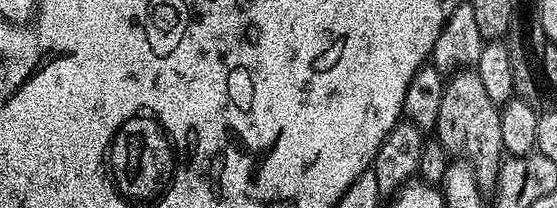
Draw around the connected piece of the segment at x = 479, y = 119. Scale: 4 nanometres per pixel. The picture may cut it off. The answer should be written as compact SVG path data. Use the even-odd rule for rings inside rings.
M459 69L445 82L445 91L440 101L435 136L450 155L464 160L472 166L477 183L482 191L493 192L497 189L497 177L503 161L503 136L499 133L498 103L487 96L483 80L476 69Z

